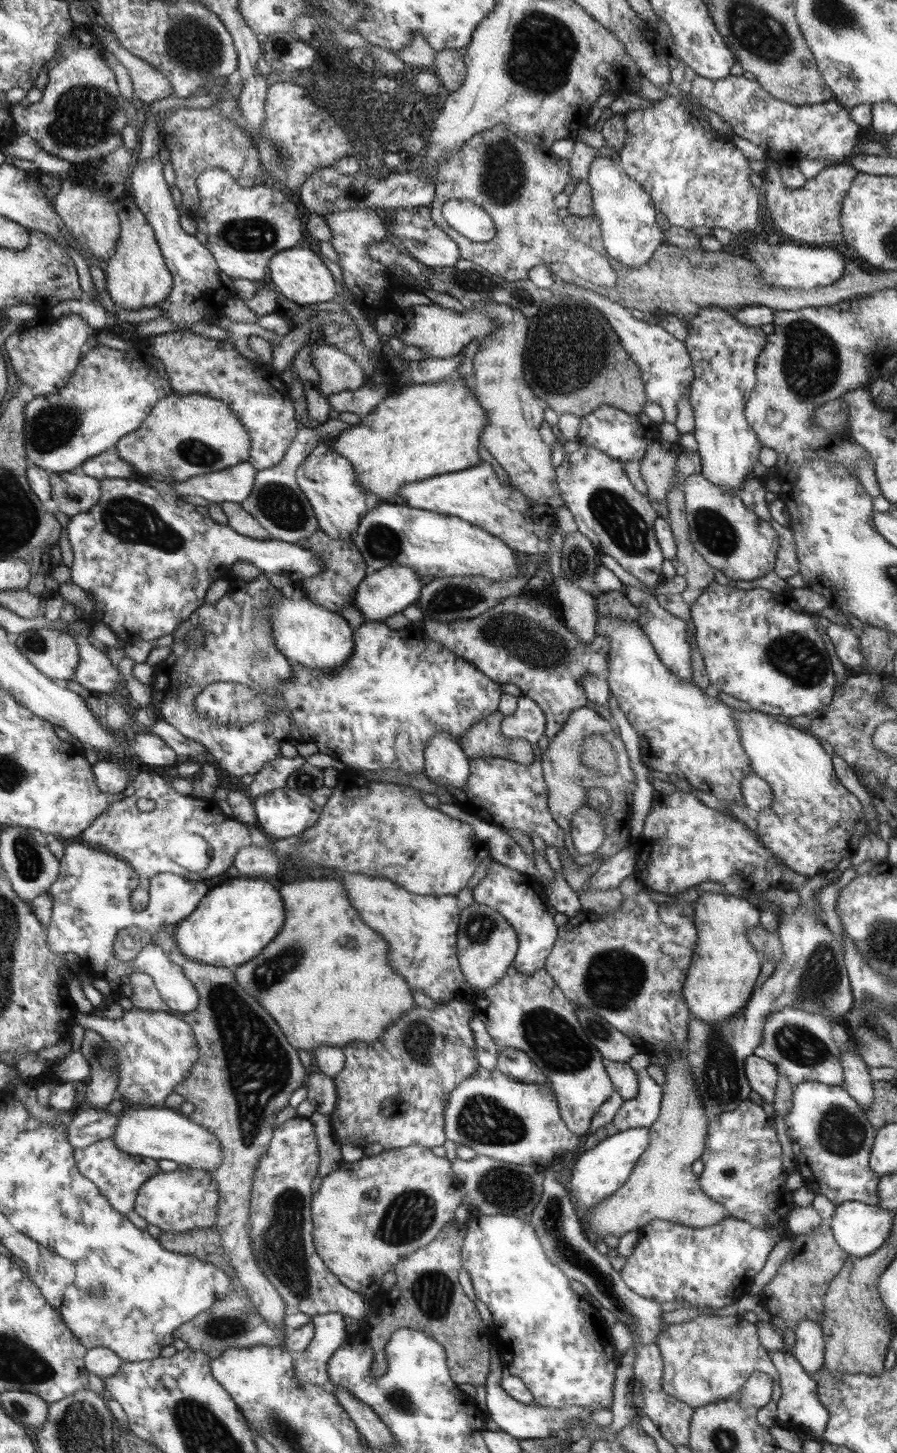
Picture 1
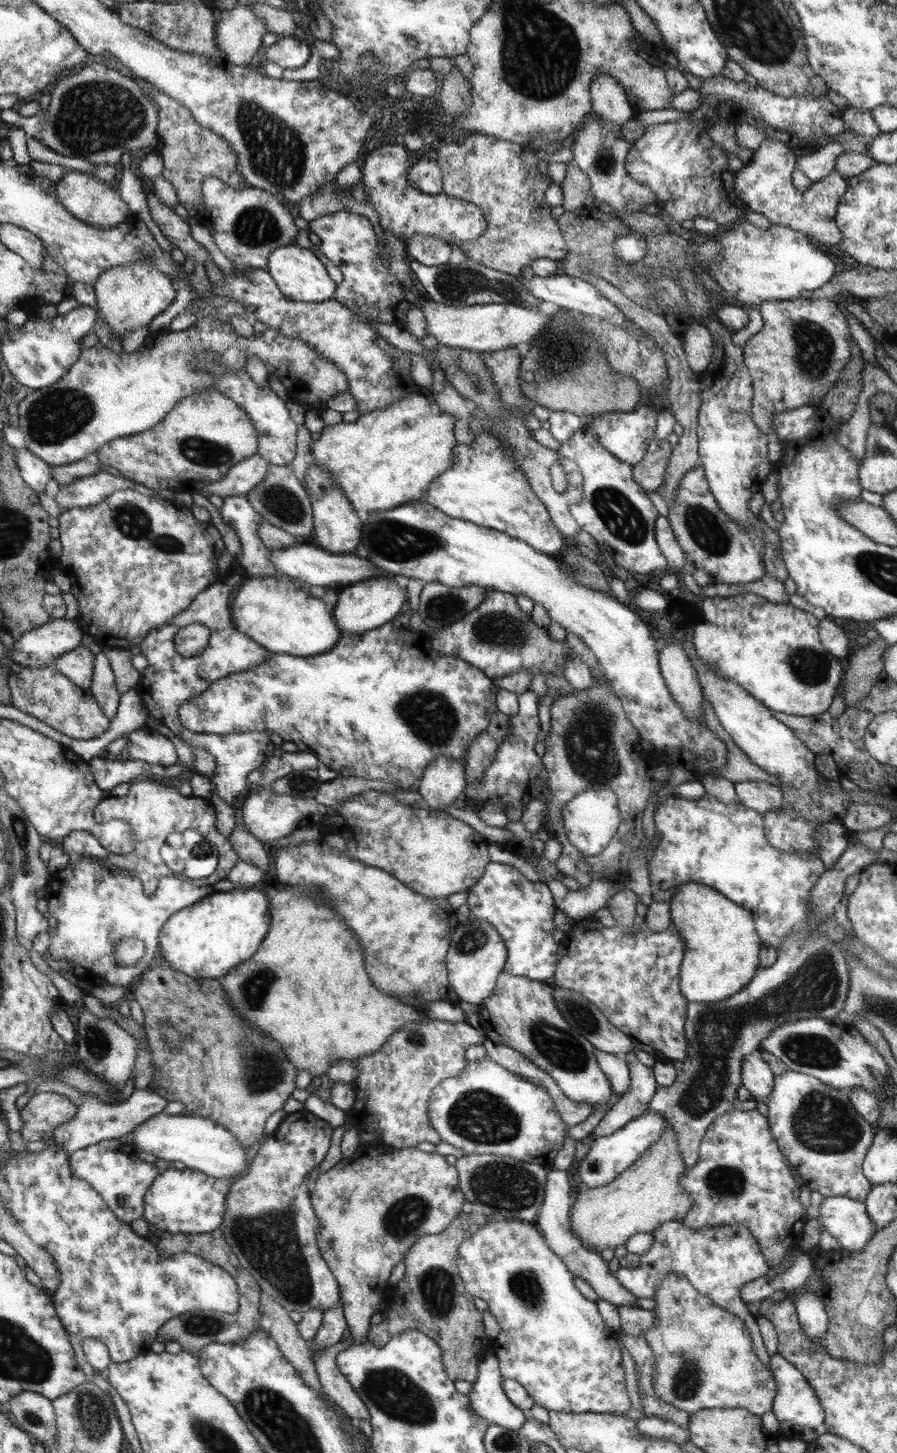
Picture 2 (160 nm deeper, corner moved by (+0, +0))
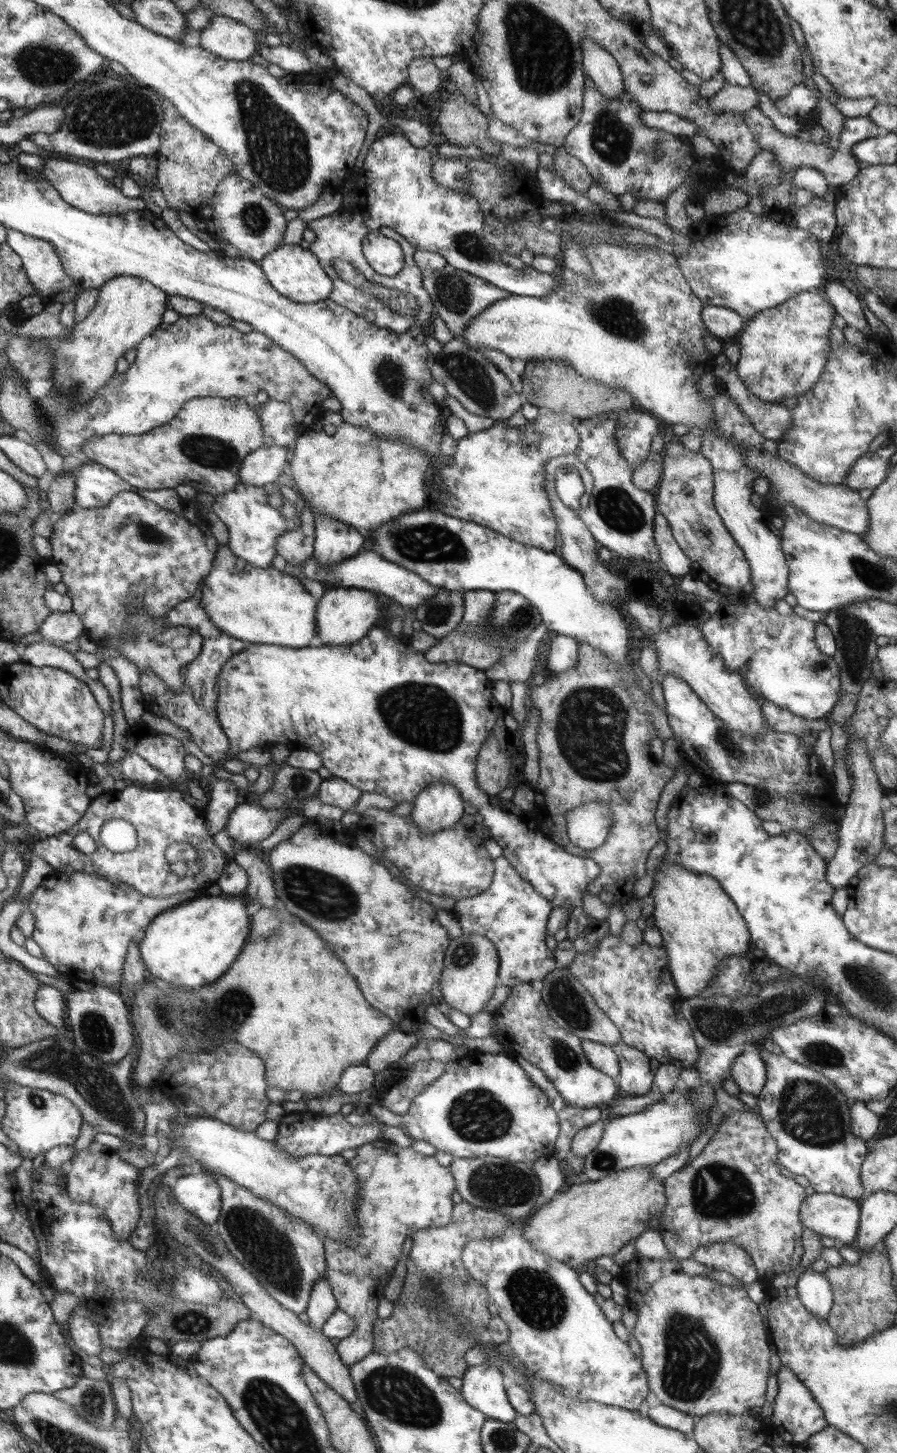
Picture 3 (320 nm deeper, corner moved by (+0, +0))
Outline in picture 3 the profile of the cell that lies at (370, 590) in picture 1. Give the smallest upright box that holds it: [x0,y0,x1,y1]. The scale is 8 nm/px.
[316,587,386,646]

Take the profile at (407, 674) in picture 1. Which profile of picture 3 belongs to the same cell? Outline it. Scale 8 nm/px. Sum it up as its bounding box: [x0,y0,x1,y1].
[195,627,609,952]

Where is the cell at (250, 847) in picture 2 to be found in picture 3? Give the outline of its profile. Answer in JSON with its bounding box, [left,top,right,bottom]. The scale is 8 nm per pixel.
[234,848,277,908]

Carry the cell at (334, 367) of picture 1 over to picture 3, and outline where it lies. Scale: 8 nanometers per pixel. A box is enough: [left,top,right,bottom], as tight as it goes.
[37,315,332,452]

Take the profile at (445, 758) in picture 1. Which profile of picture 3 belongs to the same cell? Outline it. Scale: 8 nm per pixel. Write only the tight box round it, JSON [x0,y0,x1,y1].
[409,784,464,832]

